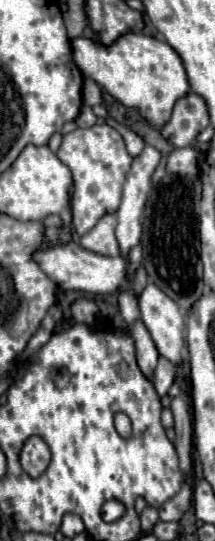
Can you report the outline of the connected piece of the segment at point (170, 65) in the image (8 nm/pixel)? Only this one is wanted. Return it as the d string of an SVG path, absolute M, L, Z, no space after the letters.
M130 32L108 48L102 48L86 38L76 38L70 42L70 46L72 58L82 74L106 88L126 108L142 112L152 128L162 128L170 120L176 100L180 100L180 96L188 96L190 92L186 70L176 50L152 36Z

